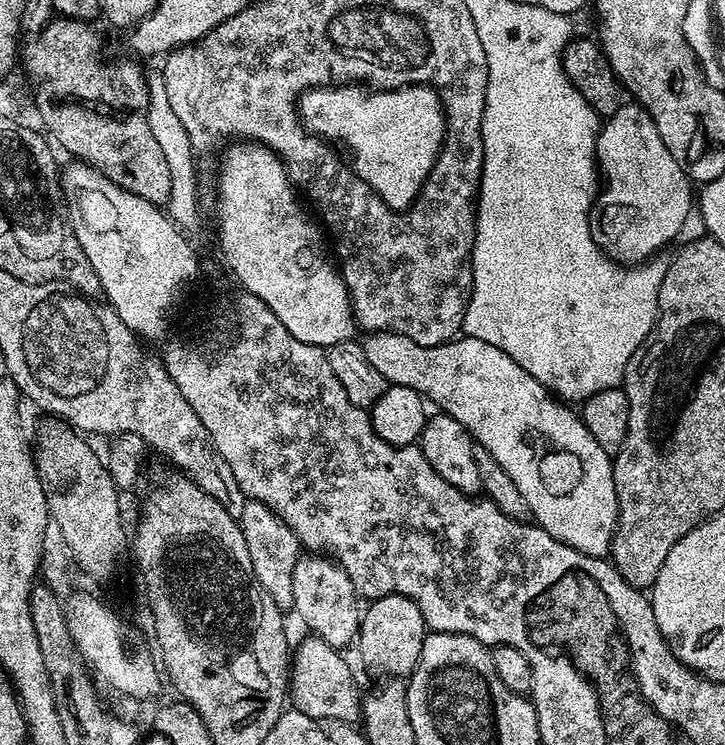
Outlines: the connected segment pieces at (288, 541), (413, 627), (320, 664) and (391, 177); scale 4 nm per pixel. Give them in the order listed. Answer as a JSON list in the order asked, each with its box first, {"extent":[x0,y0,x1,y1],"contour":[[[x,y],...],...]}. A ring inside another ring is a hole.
[{"extent":[238,499,302,609],"contour":[[[245,499],[238,523],[246,538],[246,550],[250,550],[254,574],[258,582],[262,582],[262,590],[274,598],[280,609],[291,609],[294,602],[294,566],[302,554],[302,545],[294,530],[290,530],[290,526],[286,526],[286,522],[270,510],[270,506],[250,499]]]},{"extent":[360,596,426,678],"contour":[[[383,596],[371,601],[360,617],[360,656],[364,664],[380,678],[407,678],[416,669],[422,654],[426,625],[418,606],[405,596]]]},{"extent":[290,636,362,725],"contour":[[[317,636],[305,637],[290,656],[291,707],[315,720],[340,720],[355,725],[362,716],[362,688],[360,692],[351,666],[340,657],[341,649],[331,648]]]},{"extent":[298,84,444,213],"contour":[[[360,84],[309,88],[300,95],[298,111],[304,131],[341,149],[344,147],[348,151],[347,159],[352,171],[358,178],[362,178],[362,182],[370,185],[378,198],[382,198],[385,206],[393,212],[403,213],[412,207],[444,144],[444,104],[440,100],[439,91],[427,84],[409,84],[406,88],[383,90],[373,90]]]}]

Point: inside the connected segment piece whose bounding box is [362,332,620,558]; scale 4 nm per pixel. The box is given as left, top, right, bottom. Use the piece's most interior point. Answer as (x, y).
(567, 480)

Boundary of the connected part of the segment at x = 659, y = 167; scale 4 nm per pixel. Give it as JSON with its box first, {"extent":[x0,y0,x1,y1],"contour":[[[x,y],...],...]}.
{"extent":[588,102,694,266],"contour":[[[638,102],[631,103],[621,103],[618,111],[600,125],[596,139],[596,162],[602,183],[596,193],[596,203],[588,213],[590,234],[596,245],[604,255],[625,266],[643,264],[645,260],[655,257],[659,248],[666,247],[675,236],[679,237],[694,204],[693,181],[689,180],[682,166],[678,166],[674,154],[666,150],[662,134],[658,134],[658,126],[654,126],[654,118],[650,118]]]}

